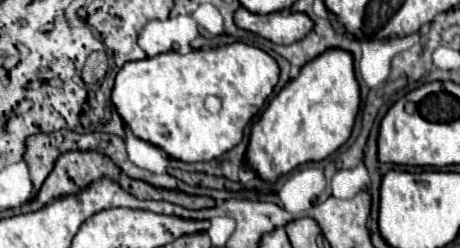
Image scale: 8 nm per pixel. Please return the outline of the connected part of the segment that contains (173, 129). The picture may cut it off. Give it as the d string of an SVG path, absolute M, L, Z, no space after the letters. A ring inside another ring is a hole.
M243 41L219 45L209 51L193 49L187 55L169 51L155 57L145 57L141 61L125 63L117 73L111 99L121 119L131 127L131 131L139 139L161 147L169 157L179 161L187 163L211 161L241 143L245 127L263 111L265 101L273 93L273 87L279 81L279 73L281 69L269 53L265 53L259 47L247 45ZM209 95L221 99L221 109L217 113L211 113L207 111L207 107L203 107Z

